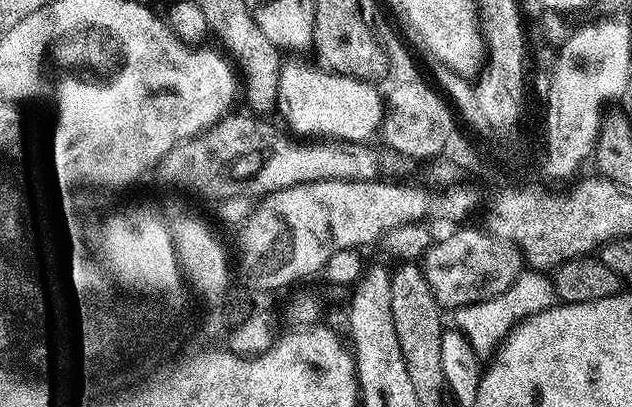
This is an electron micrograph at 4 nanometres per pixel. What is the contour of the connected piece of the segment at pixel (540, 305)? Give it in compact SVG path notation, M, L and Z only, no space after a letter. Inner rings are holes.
M522 272L515 280L515 284L507 288L507 292L482 302L476 302L471 306L460 307L456 311L457 322L455 324L465 333L471 348L475 348L478 356L482 360L489 360L496 355L497 348L504 342L505 337L520 325L524 318L548 310L557 301L557 293L553 291L553 283L548 273Z

